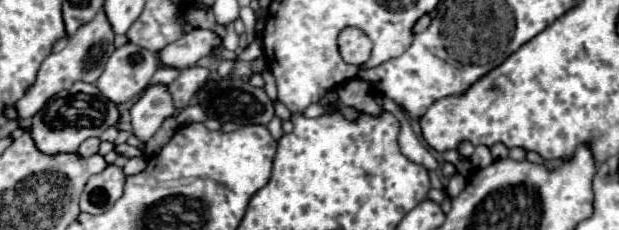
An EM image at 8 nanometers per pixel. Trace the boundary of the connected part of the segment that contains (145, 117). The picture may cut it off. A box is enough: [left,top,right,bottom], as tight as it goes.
[132,84,174,142]

